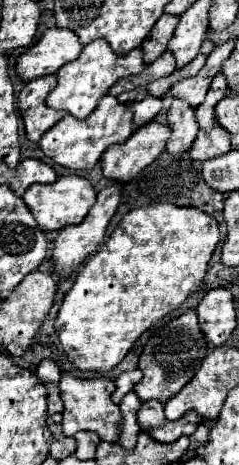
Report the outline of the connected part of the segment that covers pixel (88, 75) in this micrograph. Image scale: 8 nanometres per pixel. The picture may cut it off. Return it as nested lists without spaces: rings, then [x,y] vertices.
[[[95,39],[83,47],[81,55],[75,61],[67,63],[57,73],[57,85],[49,93],[47,105],[53,109],[63,109],[69,115],[73,115],[75,119],[87,119],[91,115],[91,111],[95,109],[95,105],[99,103],[99,99],[103,95],[107,95],[107,91],[115,85],[115,81],[141,73],[143,69],[145,69],[145,63],[143,63],[141,49],[133,49],[131,53],[121,57],[121,55],[113,53],[113,49],[109,47],[109,43],[105,39]]]

